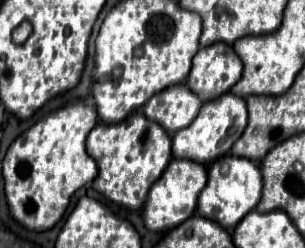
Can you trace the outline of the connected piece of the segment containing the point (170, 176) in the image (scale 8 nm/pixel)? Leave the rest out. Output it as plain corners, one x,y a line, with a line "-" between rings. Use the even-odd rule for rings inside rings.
172,159
164,169
162,177
152,185
146,205
144,205
144,225
148,231
168,231
178,227
182,221
190,219
196,211
196,201
206,185
206,167
194,165
194,161

